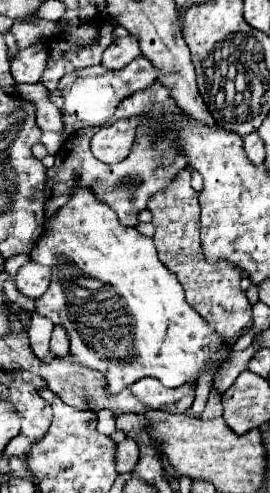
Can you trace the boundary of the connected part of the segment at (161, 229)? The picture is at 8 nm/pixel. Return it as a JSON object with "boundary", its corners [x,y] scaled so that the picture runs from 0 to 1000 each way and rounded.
{"boundary":[[[700,343],[670,347],[656,363],[611,383],[581,387],[567,404],[552,404],[544,424],[567,432],[574,477],[567,493],[589,509],[589,525],[604,538],[656,558],[678,578],[685,606],[700,619],[730,627],[730,635],[767,651],[774,663],[796,667],[804,684],[848,692],[885,684],[930,647],[930,619],[893,586],[893,550],[863,533],[796,529],[767,533],[767,521],[744,505],[737,489],[737,408],[730,387],[707,379],[707,351]]]}

